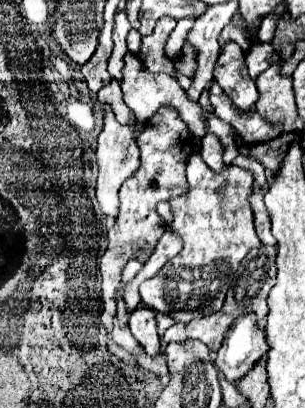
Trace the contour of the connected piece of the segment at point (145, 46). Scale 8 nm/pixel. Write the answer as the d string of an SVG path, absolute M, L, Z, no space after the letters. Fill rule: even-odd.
M164 16L156 22L156 28L150 36L142 38L142 46L140 46L140 60L144 62L146 68L160 68L158 72L166 72L170 76L176 76L176 68L172 64L172 60L166 56L164 46L166 40L170 36L170 32L174 30L176 20L170 16Z

